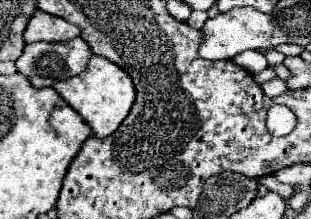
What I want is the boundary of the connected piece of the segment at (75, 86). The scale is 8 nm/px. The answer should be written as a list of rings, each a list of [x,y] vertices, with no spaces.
[[[91,56],[89,66],[85,72],[55,82],[53,88],[59,92],[59,96],[75,110],[81,114],[81,118],[91,126],[93,134],[99,138],[105,138],[109,134],[113,134],[119,124],[127,118],[127,114],[131,112],[133,104],[135,104],[135,86],[131,76],[117,64],[109,62],[103,56]]]

